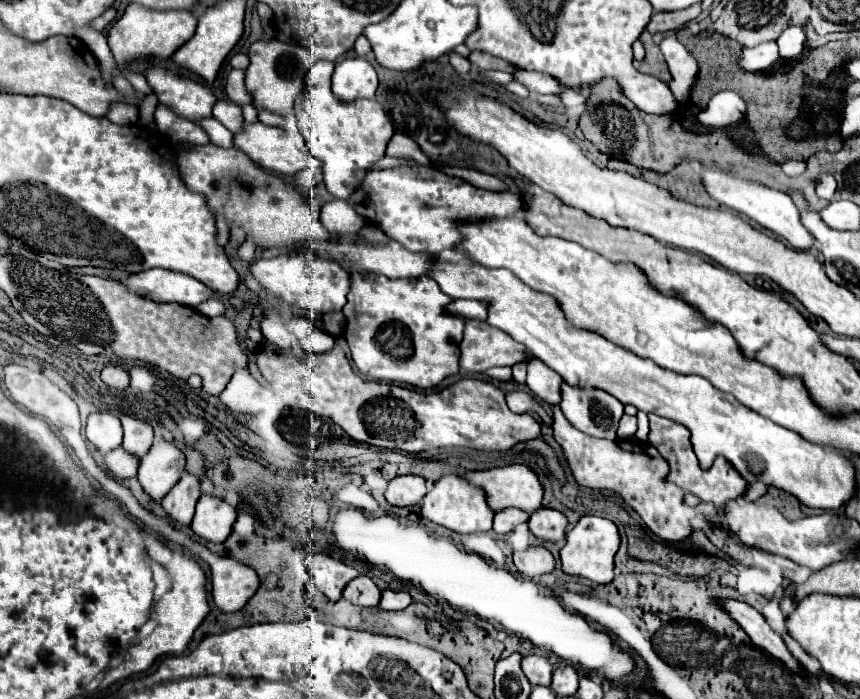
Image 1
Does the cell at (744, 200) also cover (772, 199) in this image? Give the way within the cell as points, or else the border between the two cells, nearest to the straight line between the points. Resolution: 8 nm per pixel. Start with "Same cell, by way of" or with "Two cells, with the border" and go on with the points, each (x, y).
Same cell, by way of (757, 200)

